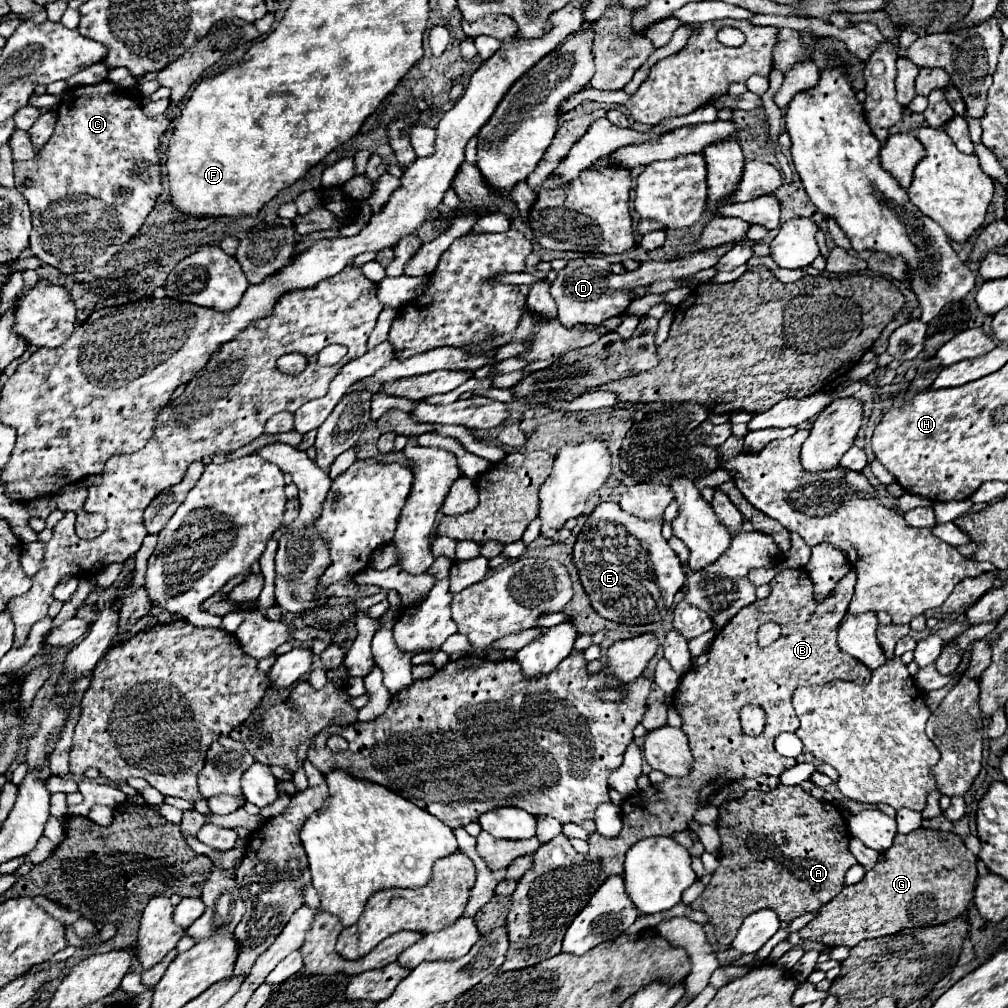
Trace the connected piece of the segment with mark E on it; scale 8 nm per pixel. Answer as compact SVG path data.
M676 500L666 508L664 516L652 520L632 516L616 502L604 502L590 514L574 546L574 562L592 608L602 618L630 626L666 618L676 592L686 580L680 558L662 538L662 526L676 516Z

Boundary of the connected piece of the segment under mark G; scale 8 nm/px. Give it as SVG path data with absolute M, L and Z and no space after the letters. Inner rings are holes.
M918 828L912 834L898 834L896 844L880 854L876 868L822 906L820 916L802 928L800 936L826 946L854 948L862 940L896 934L904 928L938 926L954 920L968 910L974 898L976 862L978 858L954 832Z

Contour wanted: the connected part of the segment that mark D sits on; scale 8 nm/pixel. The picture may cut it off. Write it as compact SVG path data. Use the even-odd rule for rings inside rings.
M724 244L712 250L696 252L696 254L686 254L684 258L676 258L670 262L644 262L640 264L638 270L626 272L622 276L616 276L610 272L610 264L602 256L586 256L578 260L570 260L564 270L558 272L558 278L552 282L550 292L552 298L558 304L558 320L562 322L564 328L574 328L576 324L600 324L606 318L620 316L628 308L628 292L640 284L652 284L656 280L666 280L666 278L686 278L690 274L696 274L704 268L710 268L718 264L718 260L734 246Z

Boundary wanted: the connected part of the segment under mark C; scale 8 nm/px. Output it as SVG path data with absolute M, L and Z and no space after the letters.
M108 80L94 86L72 88L62 96L58 106L58 124L44 146L44 152L34 152L24 130L16 130L10 138L16 160L16 186L22 188L22 196L28 200L32 210L34 230L30 234L30 250L36 258L64 274L104 266L130 238L138 234L162 192L160 138L164 130L168 130L170 120L166 120L166 116L146 116L142 112L140 98L128 96L134 94Z

